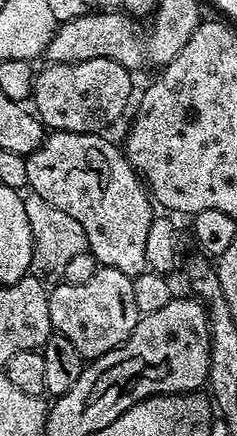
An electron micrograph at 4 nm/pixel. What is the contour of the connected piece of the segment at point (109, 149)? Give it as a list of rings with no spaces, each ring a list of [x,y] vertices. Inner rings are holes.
[[[49,131],[38,150],[26,158],[26,178],[31,191],[46,198],[46,202],[58,206],[58,210],[66,210],[70,218],[78,218],[78,222],[82,222],[88,251],[96,259],[97,265],[122,270],[122,274],[134,277],[150,268],[146,258],[146,238],[149,237],[154,219],[154,201],[127,155],[117,145],[116,149],[106,137],[94,132]]]

